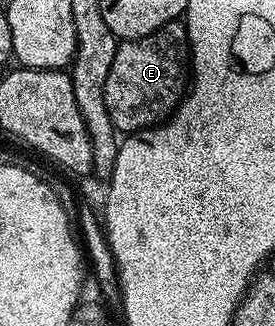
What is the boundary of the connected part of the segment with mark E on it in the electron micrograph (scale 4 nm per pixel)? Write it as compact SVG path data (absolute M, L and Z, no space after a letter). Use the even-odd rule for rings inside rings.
M181 20L169 21L164 27L152 31L152 35L121 42L116 51L116 59L112 59L112 67L108 70L108 83L104 83L104 103L108 107L108 115L112 119L115 130L119 134L129 135L140 129L161 125L182 104L191 81L190 36Z

